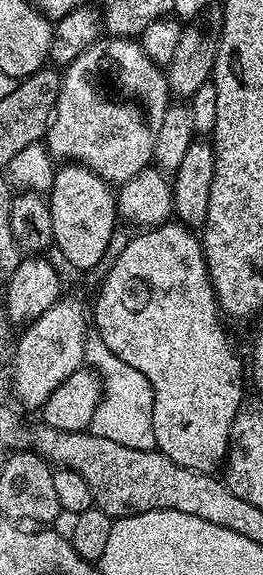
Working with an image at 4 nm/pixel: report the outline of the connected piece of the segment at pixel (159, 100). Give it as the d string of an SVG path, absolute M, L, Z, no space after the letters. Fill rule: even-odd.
M110 36L100 38L80 58L76 58L61 73L62 85L54 107L54 118L46 129L44 143L47 153L58 162L83 164L111 186L120 186L153 161L156 134L164 122L166 108L172 103L166 73L142 49L134 38Z

